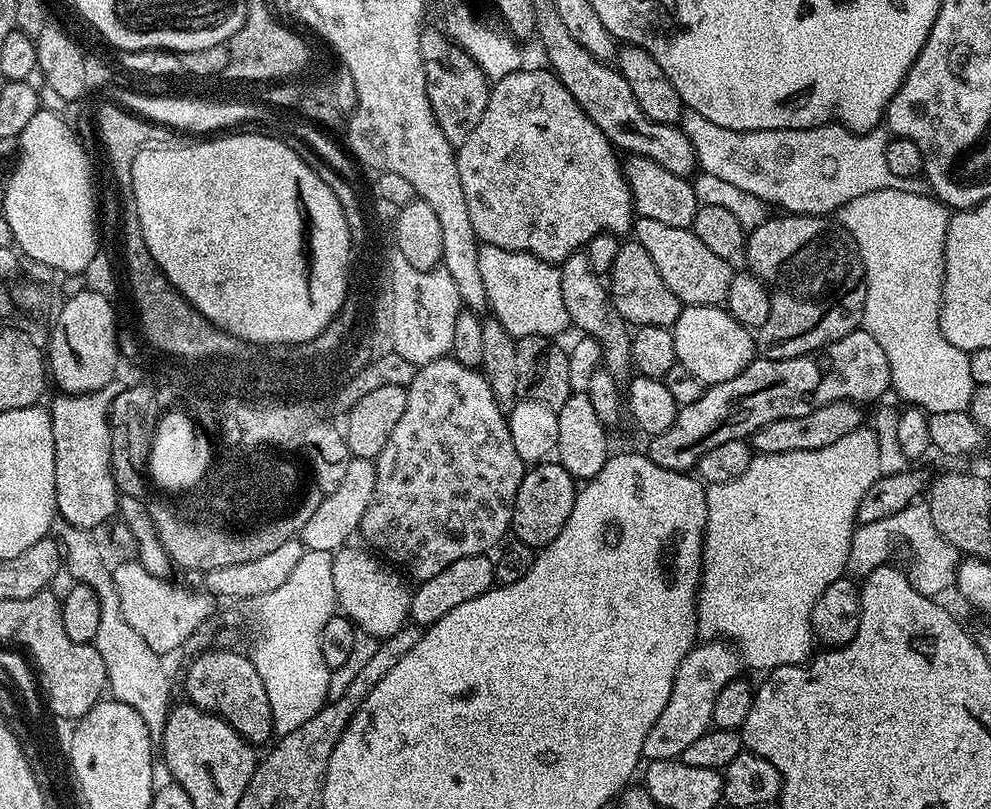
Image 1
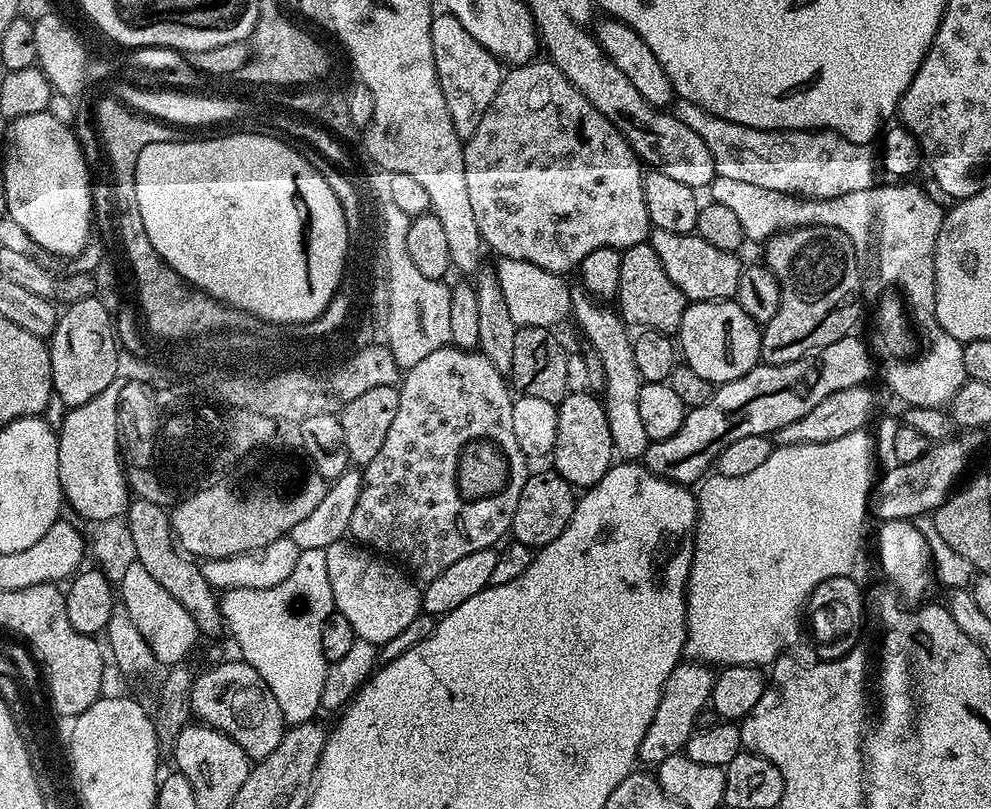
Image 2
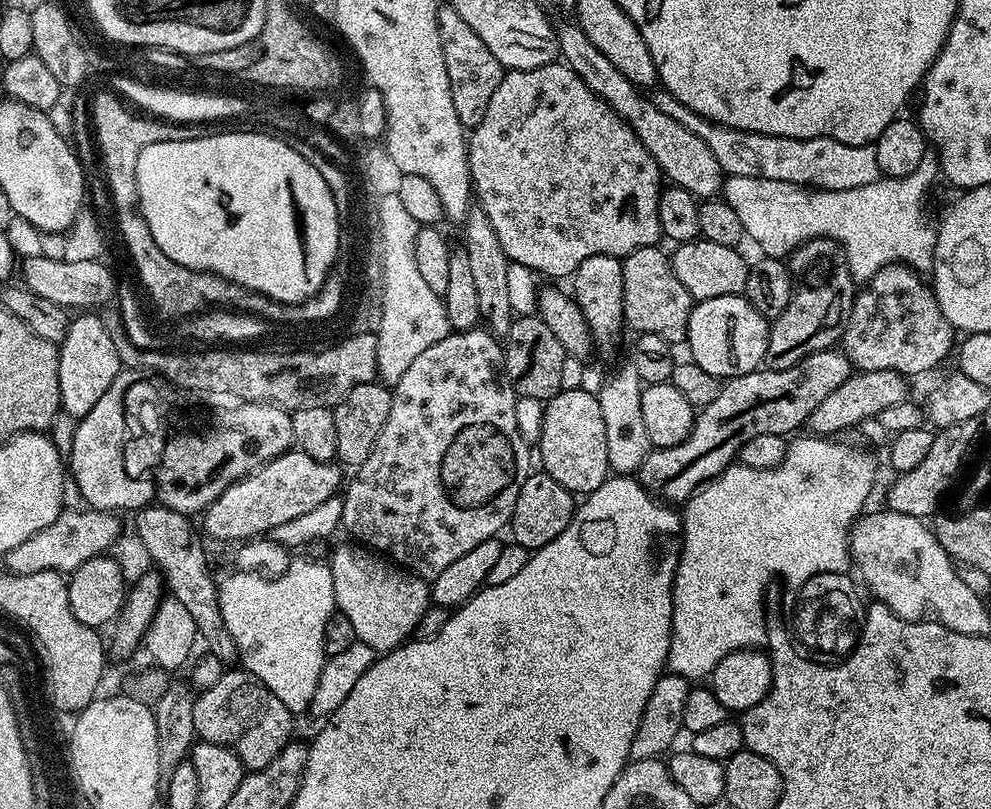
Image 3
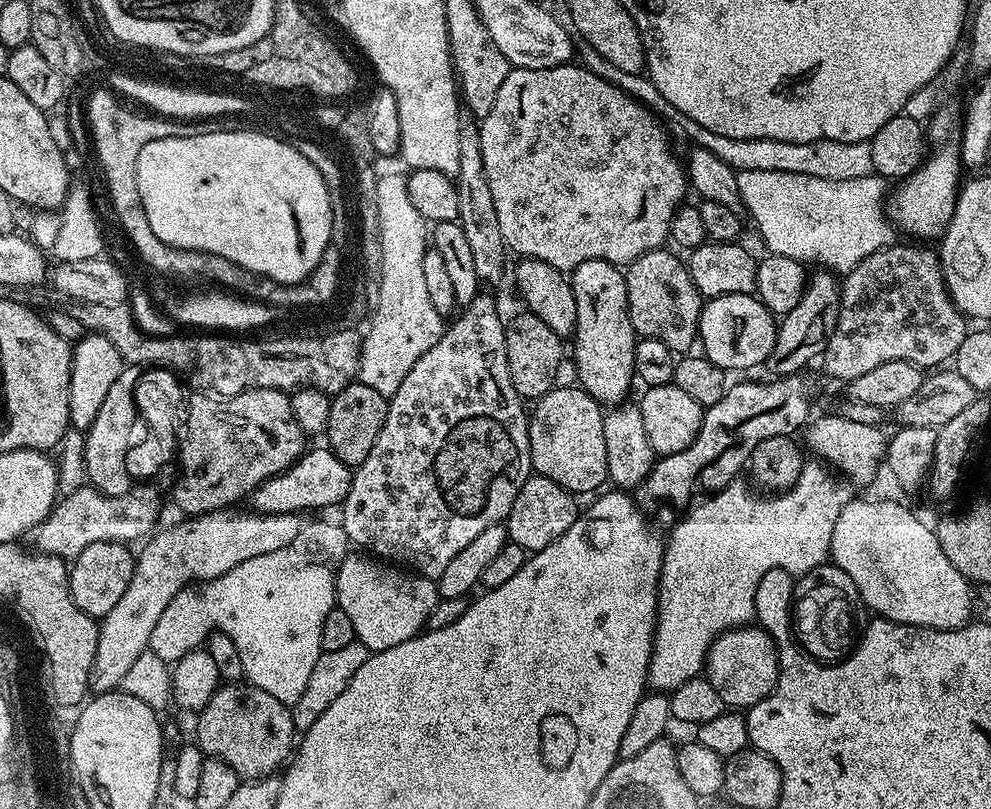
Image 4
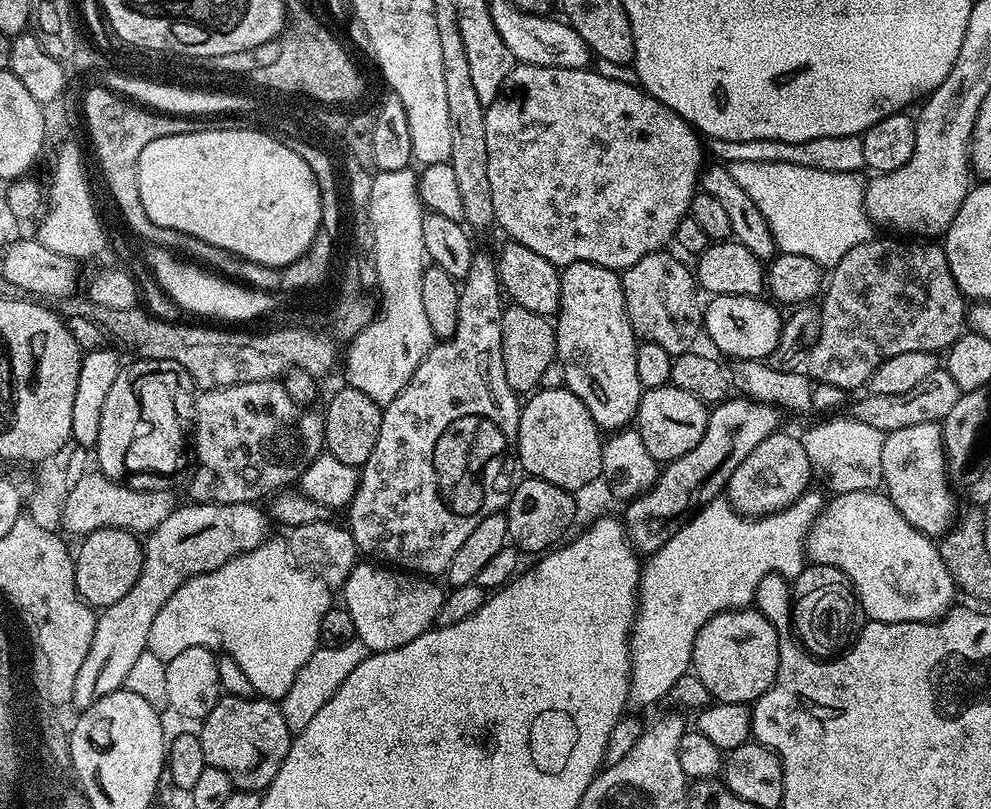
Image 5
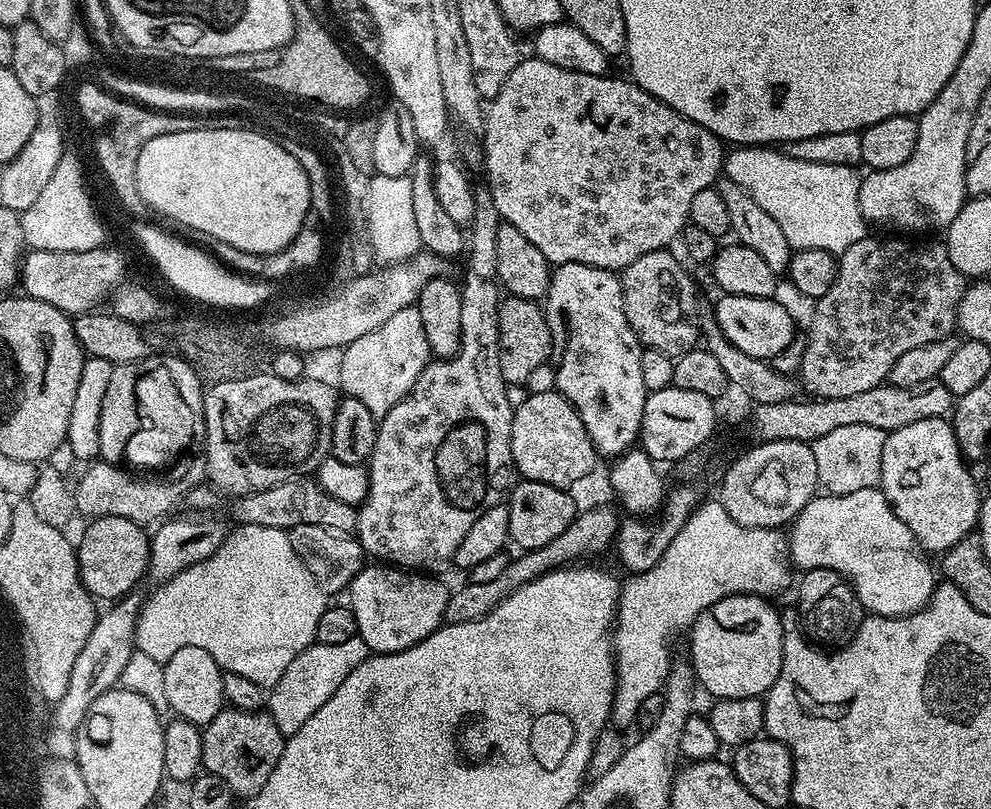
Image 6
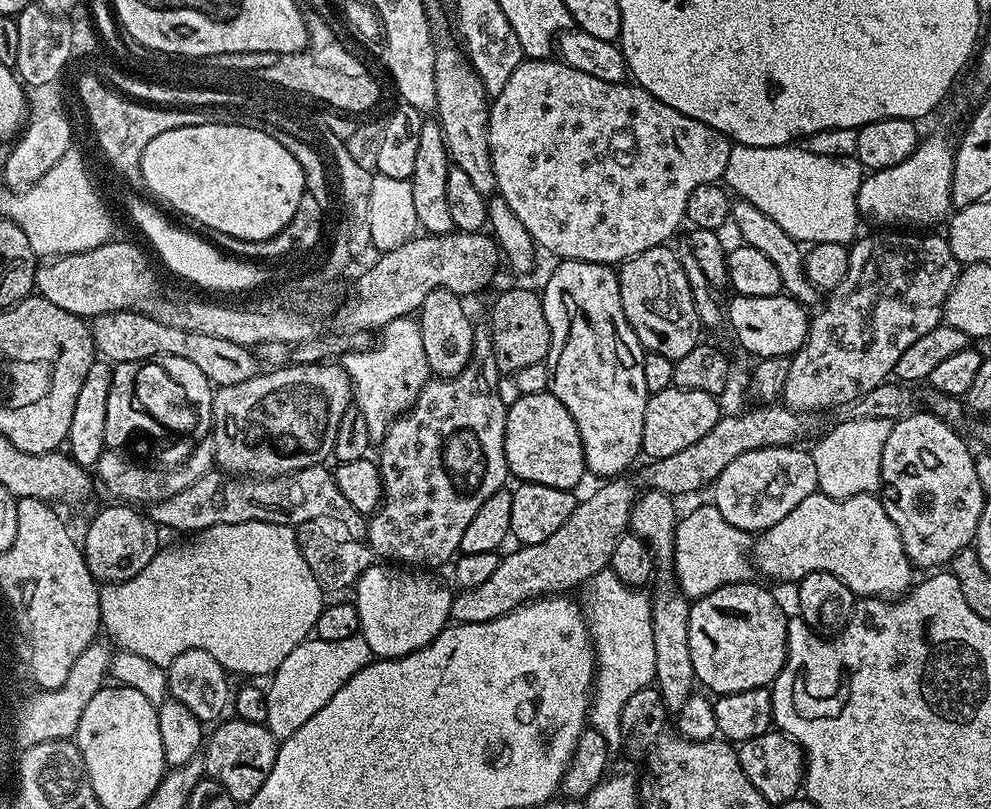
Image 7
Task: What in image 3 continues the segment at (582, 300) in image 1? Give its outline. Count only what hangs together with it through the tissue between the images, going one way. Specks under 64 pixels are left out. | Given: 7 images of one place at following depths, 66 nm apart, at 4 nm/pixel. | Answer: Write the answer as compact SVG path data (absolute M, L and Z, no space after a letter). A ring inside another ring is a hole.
M631 362L624 365L598 388L602 418L606 422L606 450L608 451L608 467L616 474L639 473L646 454L653 447L646 426L642 422L642 394L645 385L638 378L638 370L634 370Z

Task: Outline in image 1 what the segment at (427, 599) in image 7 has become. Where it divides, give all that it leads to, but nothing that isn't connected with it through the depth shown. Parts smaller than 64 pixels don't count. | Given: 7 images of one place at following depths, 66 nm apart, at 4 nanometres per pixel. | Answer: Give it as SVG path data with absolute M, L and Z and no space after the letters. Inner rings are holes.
M352 547L341 548L332 557L334 590L339 611L359 631L368 632L371 636L383 638L398 634L398 630L402 630L409 623L408 611L412 605L412 592L404 585L405 577L395 567L385 563L379 555L363 547Z

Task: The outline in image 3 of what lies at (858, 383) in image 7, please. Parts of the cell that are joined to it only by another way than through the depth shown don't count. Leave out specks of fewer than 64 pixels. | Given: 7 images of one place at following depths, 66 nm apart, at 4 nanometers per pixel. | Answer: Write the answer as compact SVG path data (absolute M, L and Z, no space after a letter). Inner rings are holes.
M887 264L857 291L852 309L848 311L848 319L844 321L842 351L853 369L861 372L894 370L905 378L913 378L938 367L948 351L949 354L953 351L952 336L954 330L950 322L946 322L936 301L936 293L926 283L925 277L907 264Z

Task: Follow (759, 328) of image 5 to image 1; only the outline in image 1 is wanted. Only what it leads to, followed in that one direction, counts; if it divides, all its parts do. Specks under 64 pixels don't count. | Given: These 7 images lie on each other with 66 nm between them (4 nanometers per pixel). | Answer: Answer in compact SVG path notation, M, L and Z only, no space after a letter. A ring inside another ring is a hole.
M689 304L681 307L671 330L676 362L686 366L686 370L690 370L690 374L694 374L694 378L706 386L734 378L754 359L753 333L739 324L723 306Z

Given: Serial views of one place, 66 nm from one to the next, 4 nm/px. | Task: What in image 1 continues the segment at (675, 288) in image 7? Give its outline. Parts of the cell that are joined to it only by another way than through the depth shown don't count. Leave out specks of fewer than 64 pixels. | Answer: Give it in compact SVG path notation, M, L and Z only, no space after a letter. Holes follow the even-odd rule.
M635 242L621 243L618 258L614 258L614 266L606 273L608 292L612 296L614 306L618 306L618 314L627 320L629 325L641 328L642 326L662 326L671 328L676 323L681 310L681 302L662 282L662 274L658 274L658 266L646 254L642 245Z

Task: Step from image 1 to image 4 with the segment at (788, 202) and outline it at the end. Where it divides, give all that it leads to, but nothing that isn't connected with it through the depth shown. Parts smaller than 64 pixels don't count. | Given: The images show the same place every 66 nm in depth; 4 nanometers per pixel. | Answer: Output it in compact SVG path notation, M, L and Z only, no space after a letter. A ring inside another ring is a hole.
M581 43L578 48L578 60L583 67L589 68L598 78L610 82L614 87L621 88L625 94L634 97L639 104L643 104L653 116L661 121L669 120L677 124L690 139L699 147L710 150L722 162L729 164L737 170L782 170L790 174L810 174L814 178L830 178L831 180L849 180L873 175L872 159L870 158L870 143L859 140L858 142L838 142L837 140L815 140L814 142L782 142L781 140L767 140L766 138L726 138L722 134L714 134L714 130L700 128L694 118L686 118L682 110L674 110L662 94L649 80L647 75L637 74L630 70L622 70L606 62L594 46Z

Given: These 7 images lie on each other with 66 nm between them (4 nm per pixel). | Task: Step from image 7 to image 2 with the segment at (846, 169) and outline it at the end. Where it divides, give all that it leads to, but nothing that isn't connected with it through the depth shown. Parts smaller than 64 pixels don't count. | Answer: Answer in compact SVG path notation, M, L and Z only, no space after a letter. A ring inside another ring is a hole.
M717 175L710 185L711 203L718 206L727 206L738 217L738 223L742 225L745 237L749 241L760 240L767 242L777 232L787 232L790 228L801 228L811 224L822 226L834 226L834 230L842 230L850 238L850 242L856 251L856 260L861 269L876 284L893 284L902 293L910 316L913 321L924 331L928 339L928 349L919 353L917 358L900 358L884 372L884 380L888 388L903 403L912 407L941 408L951 405L952 399L958 394L958 390L968 379L966 374L966 362L962 362L964 345L960 341L950 338L940 329L936 322L936 271L934 270L934 246L938 242L938 230L944 221L945 209L932 196L927 196L916 182L878 182L872 188L866 190L853 190L851 194L842 194L838 198L829 200L806 200L802 196L787 196L785 192L778 190L764 190L762 186L753 186L751 182L742 182L735 178L722 178Z

